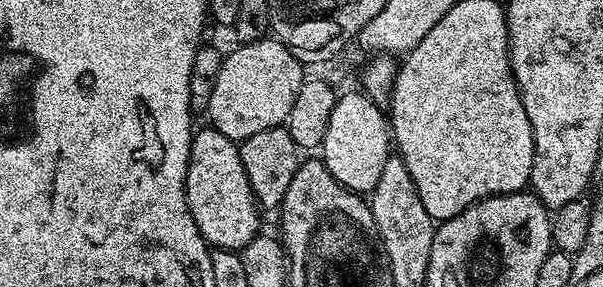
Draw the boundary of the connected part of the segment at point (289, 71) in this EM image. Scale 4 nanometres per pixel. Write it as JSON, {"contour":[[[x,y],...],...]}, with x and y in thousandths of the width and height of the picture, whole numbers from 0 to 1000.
{"contour":[[[436,125],[423,146],[390,157],[390,174],[373,192],[352,317],[345,387],[347,436],[390,495],[403,495],[438,446],[469,436],[484,390],[491,321],[504,282],[502,220],[459,129]]]}

